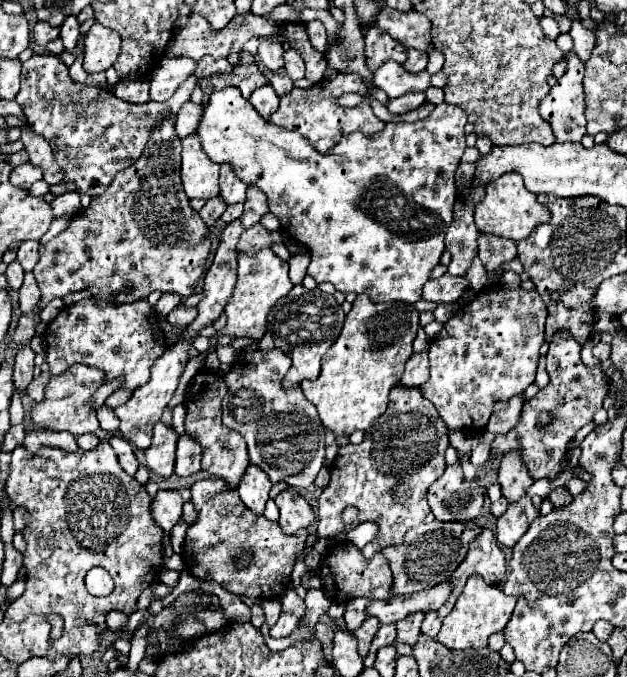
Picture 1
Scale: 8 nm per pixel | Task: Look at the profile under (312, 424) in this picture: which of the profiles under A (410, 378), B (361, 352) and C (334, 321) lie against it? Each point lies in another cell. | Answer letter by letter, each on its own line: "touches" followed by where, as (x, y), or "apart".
A: apart
B: touches (315, 407)
C: touches (287, 370)

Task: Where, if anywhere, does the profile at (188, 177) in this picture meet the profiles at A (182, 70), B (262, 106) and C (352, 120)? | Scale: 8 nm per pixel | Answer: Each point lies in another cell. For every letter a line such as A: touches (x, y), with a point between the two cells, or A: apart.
A: apart
B: apart
C: apart

